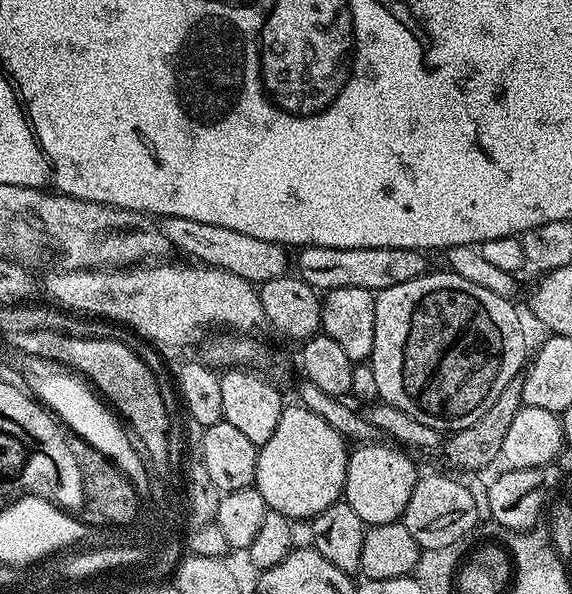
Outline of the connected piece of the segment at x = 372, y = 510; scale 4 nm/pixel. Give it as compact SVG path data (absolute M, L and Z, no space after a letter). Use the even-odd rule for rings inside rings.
M390 442L378 443L359 443L355 447L358 449L350 452L350 461L346 467L345 503L350 504L368 526L401 521L408 506L408 498L412 498L412 490L420 479L420 471L414 465L413 458L406 453L409 451Z

